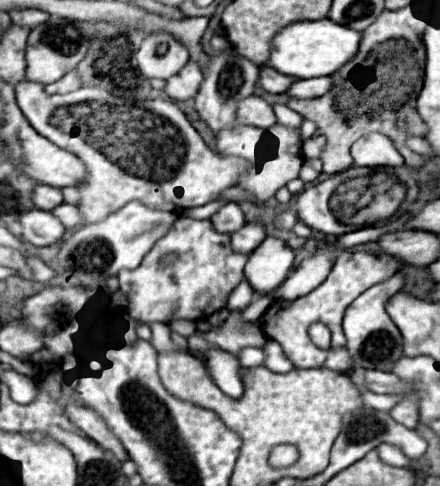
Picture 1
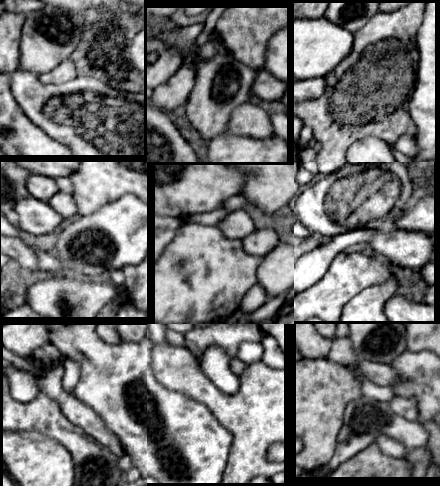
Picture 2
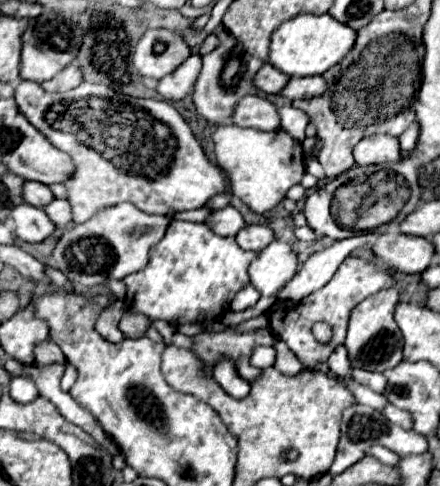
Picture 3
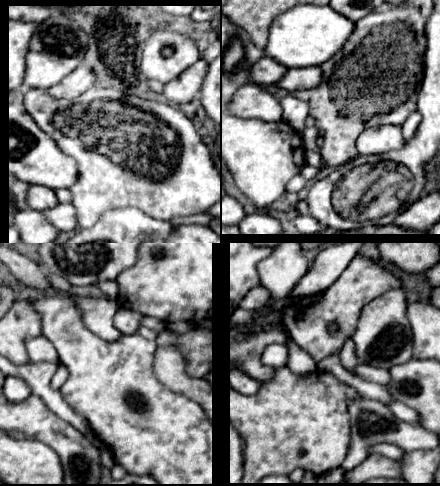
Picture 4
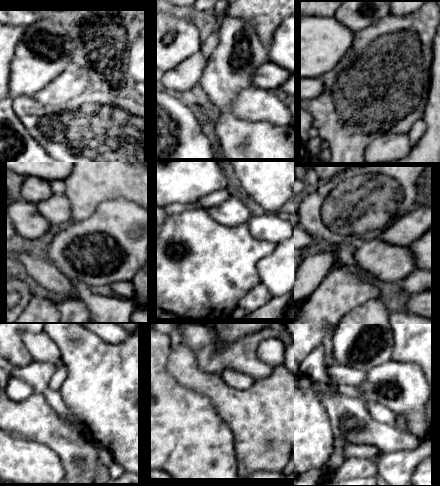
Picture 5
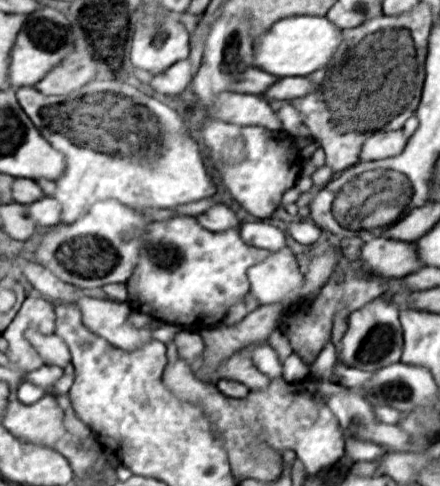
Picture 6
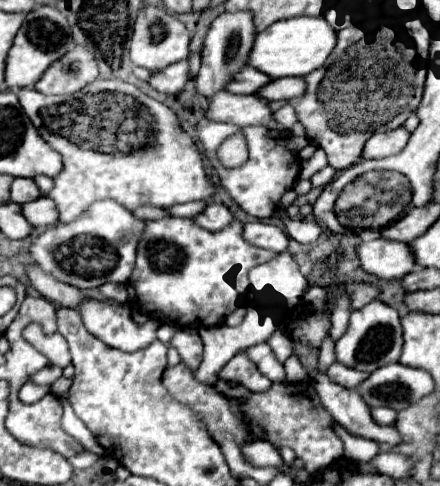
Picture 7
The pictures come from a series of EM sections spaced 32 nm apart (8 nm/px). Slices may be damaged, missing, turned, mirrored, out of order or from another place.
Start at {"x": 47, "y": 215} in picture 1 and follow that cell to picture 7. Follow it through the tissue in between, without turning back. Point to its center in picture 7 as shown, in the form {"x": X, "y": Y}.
{"x": 10, "y": 223}

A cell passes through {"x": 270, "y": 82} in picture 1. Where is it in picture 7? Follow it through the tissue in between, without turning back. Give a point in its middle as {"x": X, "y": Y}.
{"x": 248, "y": 81}

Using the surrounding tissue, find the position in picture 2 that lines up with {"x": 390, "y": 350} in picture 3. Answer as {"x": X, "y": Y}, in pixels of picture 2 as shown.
{"x": 392, "y": 340}

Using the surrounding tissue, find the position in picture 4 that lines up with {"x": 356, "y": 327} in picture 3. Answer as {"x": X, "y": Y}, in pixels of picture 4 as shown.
{"x": 366, "y": 324}

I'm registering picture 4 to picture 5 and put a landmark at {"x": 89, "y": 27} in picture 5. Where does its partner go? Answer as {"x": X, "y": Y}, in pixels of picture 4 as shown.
{"x": 100, "y": 22}

